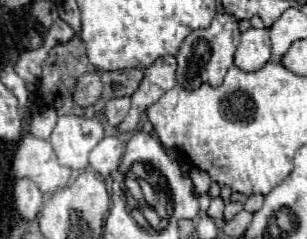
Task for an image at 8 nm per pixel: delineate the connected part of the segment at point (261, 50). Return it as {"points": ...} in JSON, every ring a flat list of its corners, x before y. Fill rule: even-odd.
{"points":[[249,28,241,34,241,42,235,52,235,66,245,72,255,72,263,68,271,58,271,38,267,28]]}

